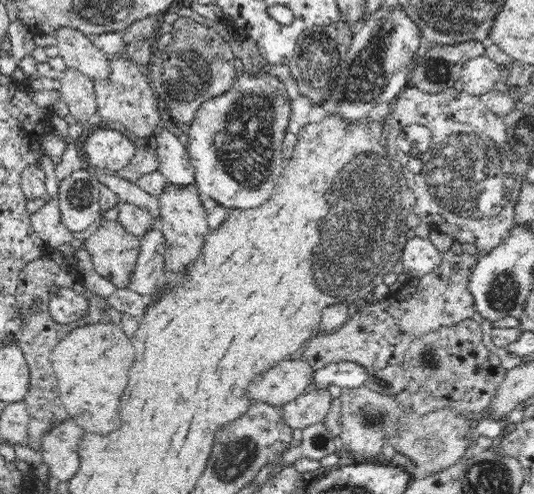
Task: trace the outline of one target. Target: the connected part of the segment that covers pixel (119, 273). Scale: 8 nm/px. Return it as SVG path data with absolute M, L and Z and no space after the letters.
M119 220L103 221L98 229L85 241L85 249L90 253L96 271L110 279L117 288L126 288L128 277L136 267L141 241L124 230Z

